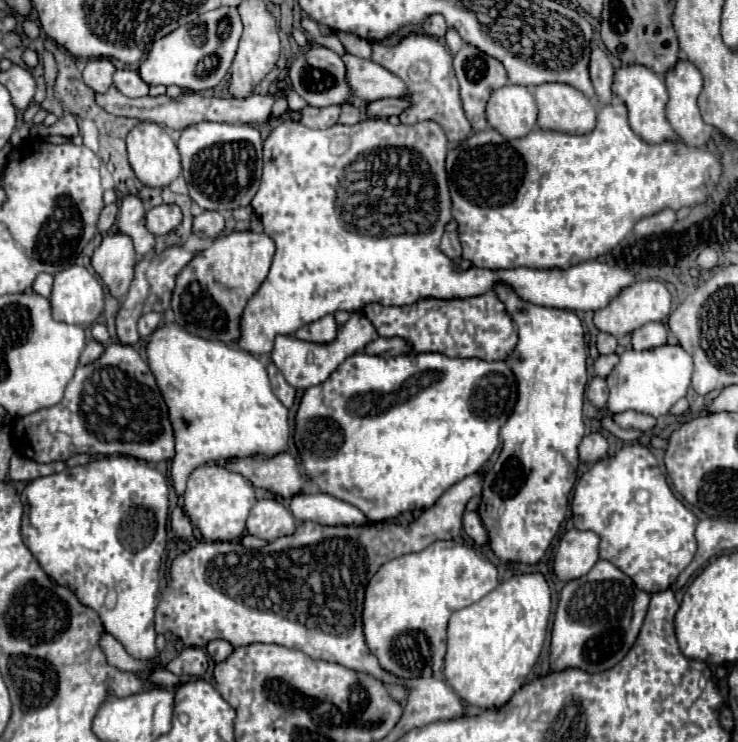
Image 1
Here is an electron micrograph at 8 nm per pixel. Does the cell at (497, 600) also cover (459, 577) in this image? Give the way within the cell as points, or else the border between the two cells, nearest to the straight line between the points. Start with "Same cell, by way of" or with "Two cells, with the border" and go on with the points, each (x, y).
Two cells, with the border (445, 662), (447, 626), (452, 613), (483, 599), (499, 585), (501, 580)

